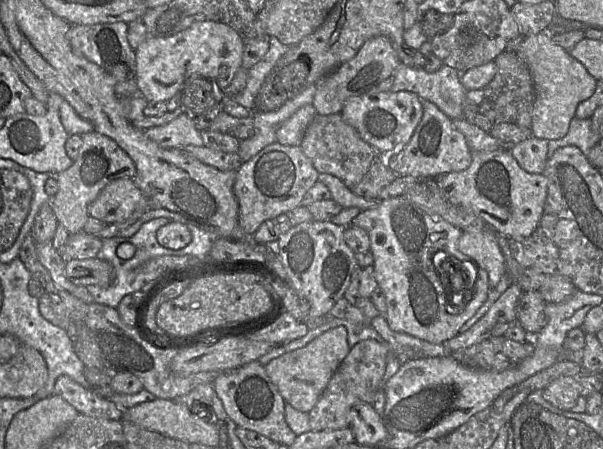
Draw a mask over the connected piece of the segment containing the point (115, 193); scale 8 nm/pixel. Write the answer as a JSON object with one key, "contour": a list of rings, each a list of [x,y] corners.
{"contour":[[[131,178],[110,181],[88,206],[89,216],[108,224],[126,221],[142,198],[141,190]]]}

